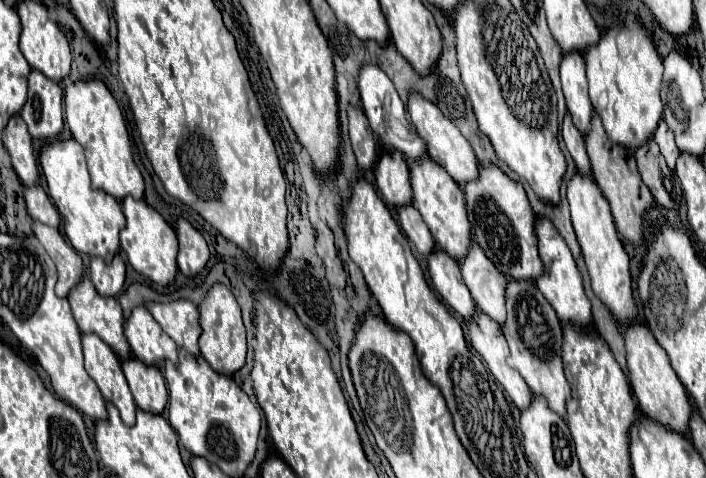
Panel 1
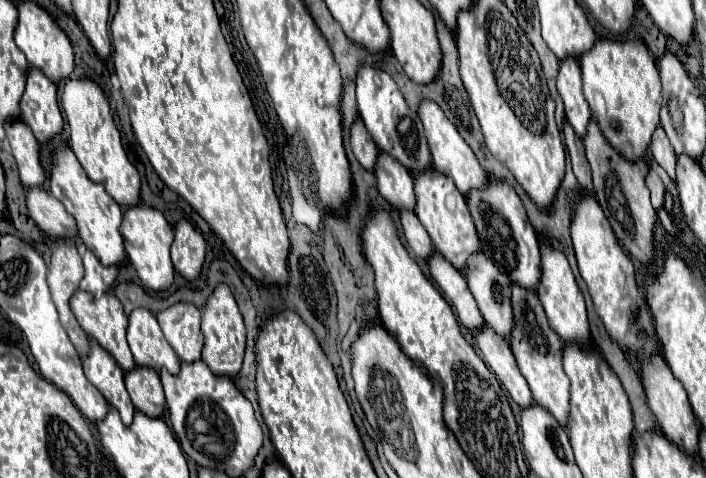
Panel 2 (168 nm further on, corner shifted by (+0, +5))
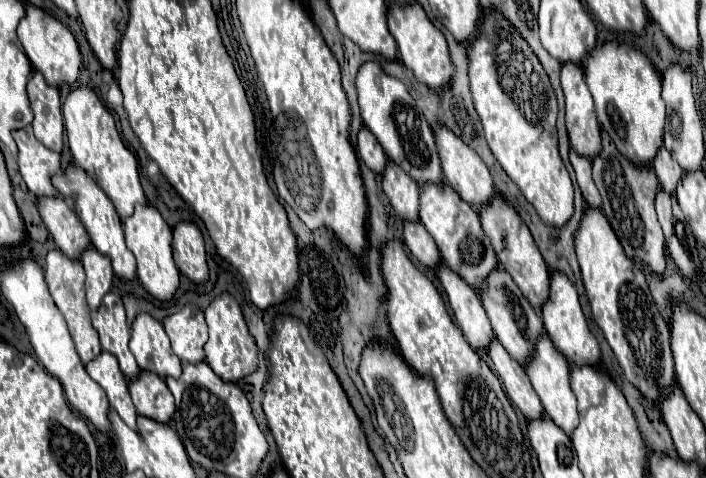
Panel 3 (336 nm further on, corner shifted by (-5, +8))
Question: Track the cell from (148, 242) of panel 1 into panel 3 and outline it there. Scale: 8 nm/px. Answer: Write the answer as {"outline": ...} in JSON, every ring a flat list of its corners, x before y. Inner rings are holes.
{"outline":[[145,204,137,206,137,210,123,220,123,232,125,232,125,244,137,258,137,278,143,284,143,288,157,300,165,302,171,300,173,294,179,288,179,270,173,262,171,254,171,228,161,218,157,208]]}

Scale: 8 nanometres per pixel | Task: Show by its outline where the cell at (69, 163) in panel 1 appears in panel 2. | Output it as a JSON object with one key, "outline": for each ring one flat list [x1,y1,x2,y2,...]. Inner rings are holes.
{"outline":[[60,147,52,155,52,171,50,171,50,193,66,207,66,211,78,223,78,235,82,243,100,259,102,265,120,265,124,259,124,247,120,237,120,221,122,209,112,197,104,191,102,185,90,181,84,173,82,165,76,161,76,155,68,147]]}

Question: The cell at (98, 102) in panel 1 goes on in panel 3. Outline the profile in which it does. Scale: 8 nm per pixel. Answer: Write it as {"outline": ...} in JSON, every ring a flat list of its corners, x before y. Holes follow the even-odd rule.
{"outline":[[87,86,73,88,67,100,63,102,61,110,63,110,63,122,67,128,67,140,73,154,73,162,79,168,83,168,89,176,93,176,97,186,113,202,117,214,121,218,127,218,129,214,133,214,137,204,147,204,139,182,137,158,121,142,121,136,115,128,115,120,109,114,109,110,103,106,99,96]]}

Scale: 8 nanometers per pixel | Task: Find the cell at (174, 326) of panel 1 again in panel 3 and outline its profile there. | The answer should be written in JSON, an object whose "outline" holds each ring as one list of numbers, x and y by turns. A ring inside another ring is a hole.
{"outline":[[185,304,179,312,163,320,163,328,171,340,171,350,183,362,201,362,205,360,203,344,207,342,207,324,203,310,195,304]]}

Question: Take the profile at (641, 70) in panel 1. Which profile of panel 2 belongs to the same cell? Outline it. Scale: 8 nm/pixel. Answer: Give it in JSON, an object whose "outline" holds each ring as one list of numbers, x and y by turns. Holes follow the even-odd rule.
{"outline":[[598,39,594,47,580,57,584,97,608,143,628,159,642,159,650,137,658,127,662,86,656,59,644,41]]}

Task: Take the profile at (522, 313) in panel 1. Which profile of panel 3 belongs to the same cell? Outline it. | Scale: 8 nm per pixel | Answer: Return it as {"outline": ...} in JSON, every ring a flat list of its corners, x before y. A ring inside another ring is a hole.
{"outline":[[543,334,535,346,535,354,531,358,533,362,529,362,529,366,525,366,527,370,527,376,537,392,537,396,541,398,541,404,543,404,543,410,545,414,557,422,557,426,561,430,565,430,565,434,571,434,579,422,579,416,577,416,577,402,575,402,575,394,569,386,569,362,555,350,555,346,551,344,549,336]]}

